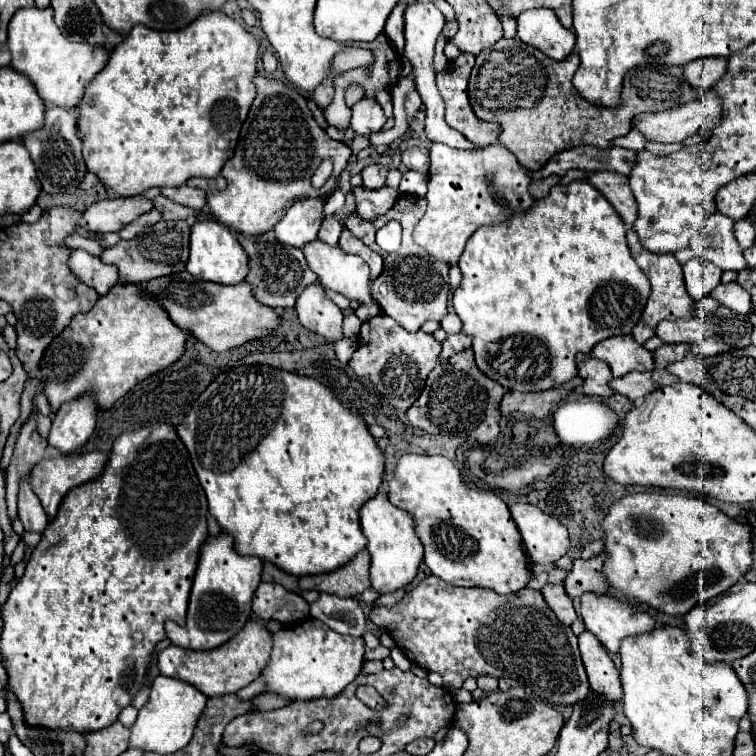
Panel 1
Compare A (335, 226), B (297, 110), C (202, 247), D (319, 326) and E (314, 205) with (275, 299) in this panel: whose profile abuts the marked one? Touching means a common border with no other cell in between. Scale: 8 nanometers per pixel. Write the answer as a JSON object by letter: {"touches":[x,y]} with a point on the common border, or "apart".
{"A":"apart","B":{"touches":[254,234]},"C":{"touches":[246,253]},"D":{"touches":[302,291]},"E":{"touches":[283,243]}}

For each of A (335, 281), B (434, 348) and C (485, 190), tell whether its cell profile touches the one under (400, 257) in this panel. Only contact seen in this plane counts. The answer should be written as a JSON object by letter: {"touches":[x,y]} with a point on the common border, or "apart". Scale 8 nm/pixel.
{"A":{"touches":[370,291]},"B":{"touches":[400,323]},"C":{"touches":[422,246]}}

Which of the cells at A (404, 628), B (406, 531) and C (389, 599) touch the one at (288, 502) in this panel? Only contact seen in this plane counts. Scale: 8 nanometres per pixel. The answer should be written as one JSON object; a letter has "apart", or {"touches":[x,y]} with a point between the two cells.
{"A":"apart","B":{"touches":[359,519]},"C":"apart"}

